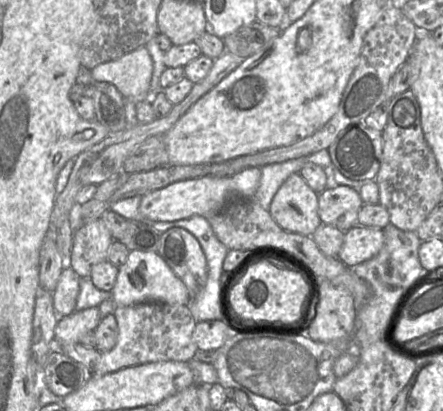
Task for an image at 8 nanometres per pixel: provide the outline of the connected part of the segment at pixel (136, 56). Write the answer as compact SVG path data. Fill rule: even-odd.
M140 47L124 56L102 63L91 70L93 79L114 85L121 95L135 104L150 100L153 60L146 49Z

